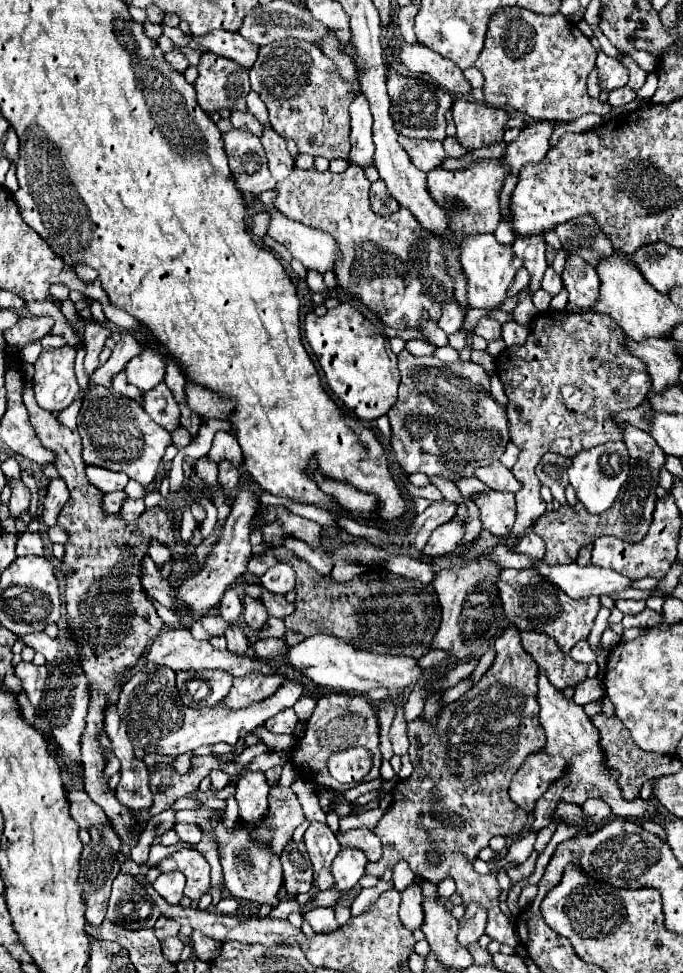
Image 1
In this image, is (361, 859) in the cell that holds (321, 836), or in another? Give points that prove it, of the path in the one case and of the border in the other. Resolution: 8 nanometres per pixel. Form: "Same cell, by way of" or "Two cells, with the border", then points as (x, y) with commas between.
Two cells, with the border (334, 889), (335, 879), (332, 879), (331, 866), (333, 860), (337, 857), (337, 854), (341, 851), (341, 846)

